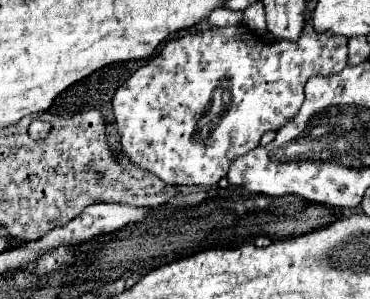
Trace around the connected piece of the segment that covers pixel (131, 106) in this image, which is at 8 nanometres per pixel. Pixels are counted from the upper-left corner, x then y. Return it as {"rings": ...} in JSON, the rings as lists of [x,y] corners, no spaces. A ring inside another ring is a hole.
{"rings":[[[305,23],[303,35],[297,43],[275,41],[251,43],[249,47],[249,41],[245,41],[241,45],[249,51],[243,55],[237,55],[237,29],[247,27],[209,27],[201,33],[169,41],[157,57],[137,69],[115,91],[113,115],[121,135],[121,147],[135,167],[155,173],[167,185],[215,185],[223,175],[227,175],[235,157],[247,155],[259,145],[259,139],[267,131],[281,129],[291,121],[291,117],[295,117],[295,113],[299,113],[303,87],[311,77],[331,77],[347,65],[347,39],[333,33],[315,33],[309,23]],[[217,85],[219,105],[209,105]]]}

